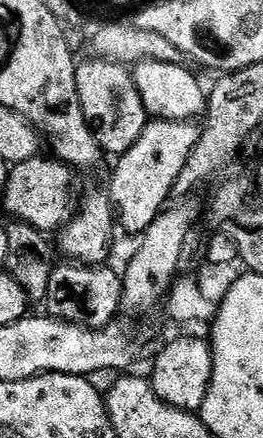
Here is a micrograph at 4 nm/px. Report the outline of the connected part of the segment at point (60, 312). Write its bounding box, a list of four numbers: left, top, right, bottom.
[45,262,123,328]

